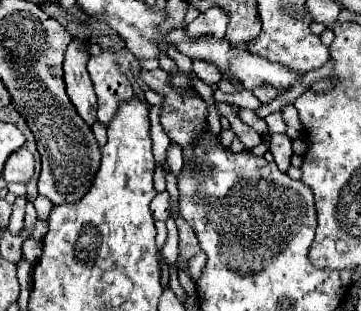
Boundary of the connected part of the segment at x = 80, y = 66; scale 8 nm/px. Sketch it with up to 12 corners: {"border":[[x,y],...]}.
{"border":[[80,41],[68,45],[64,85],[76,113],[92,127],[98,103]]}

